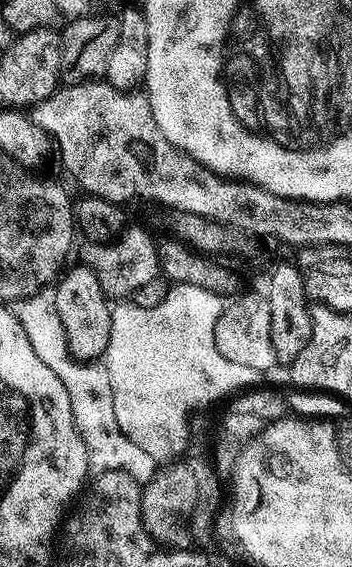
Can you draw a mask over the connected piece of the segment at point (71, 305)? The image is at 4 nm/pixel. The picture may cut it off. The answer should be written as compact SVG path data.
M81 263L75 265L75 269L67 268L61 274L54 289L56 311L60 311L60 323L64 323L64 335L71 356L81 363L94 363L105 354L108 347L112 331L112 305L90 266Z

